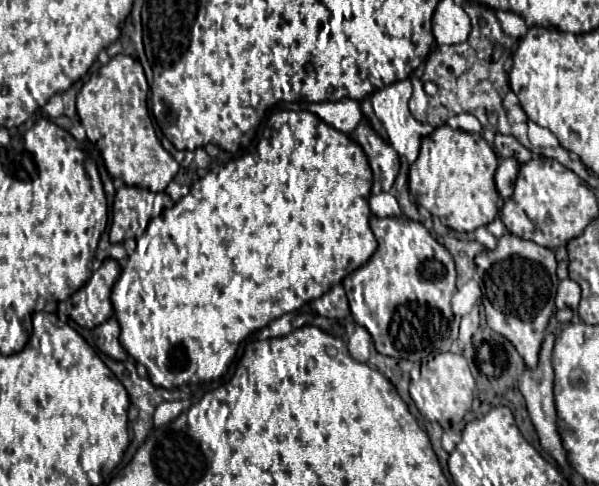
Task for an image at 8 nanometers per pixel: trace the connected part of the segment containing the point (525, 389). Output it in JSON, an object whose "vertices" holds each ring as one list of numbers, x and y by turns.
{"vertices":[[548,333,542,347,540,347,538,365,534,369,524,369,524,373,520,375,520,393,526,399,526,407,528,407,532,423,534,423,534,429,540,437,542,447,564,467,566,465,566,451,562,449,560,435,556,433,556,409,554,409,554,395,552,395,552,383,554,383,554,371,552,371,552,365,550,365,552,347,554,347,554,335]]}

